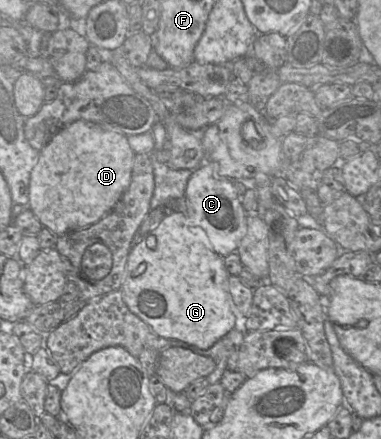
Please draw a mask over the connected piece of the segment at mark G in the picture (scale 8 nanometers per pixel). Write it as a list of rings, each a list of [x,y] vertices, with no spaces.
[[[181,211],[167,214],[149,235],[156,238],[155,248],[148,248],[143,239],[129,252],[120,289],[125,304],[160,338],[177,339],[203,350],[210,349],[236,326],[236,316],[231,311],[230,274],[224,266],[224,257],[214,250],[206,232],[200,226],[192,226]]]

